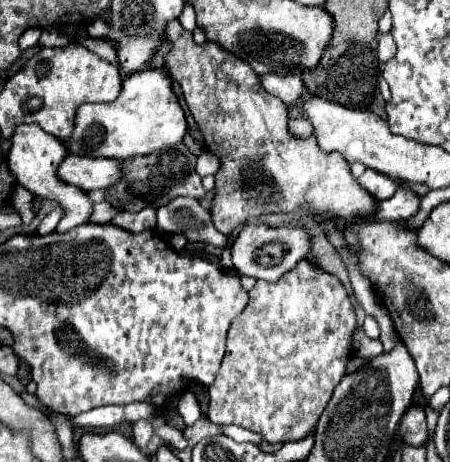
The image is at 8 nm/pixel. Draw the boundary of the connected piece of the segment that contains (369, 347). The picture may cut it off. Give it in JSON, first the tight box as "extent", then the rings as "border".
{"extent":[352,327,382,359],"border":[[[356,327],[356,329],[352,331],[352,351],[354,351],[356,357],[372,359],[372,357],[376,357],[376,355],[382,353],[382,343],[380,343],[378,339],[376,339],[376,341],[368,339],[368,337],[364,335],[364,331],[362,331],[360,327]]]}

